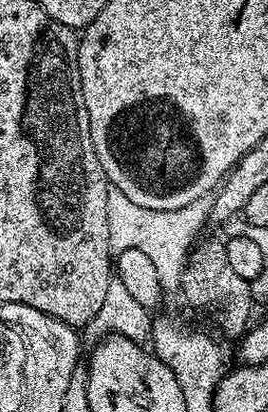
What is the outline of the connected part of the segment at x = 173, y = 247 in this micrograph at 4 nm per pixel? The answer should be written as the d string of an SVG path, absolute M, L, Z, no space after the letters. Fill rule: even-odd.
M115 188L109 189L107 192L107 232L110 251L120 252L139 248L139 252L144 252L151 259L151 264L155 264L155 272L159 272L162 287L166 291L180 291L181 274L185 271L185 264L189 260L195 243L202 237L200 236L201 229L209 222L210 203L197 201L190 200L178 210L142 208L132 200L127 200L123 192Z

